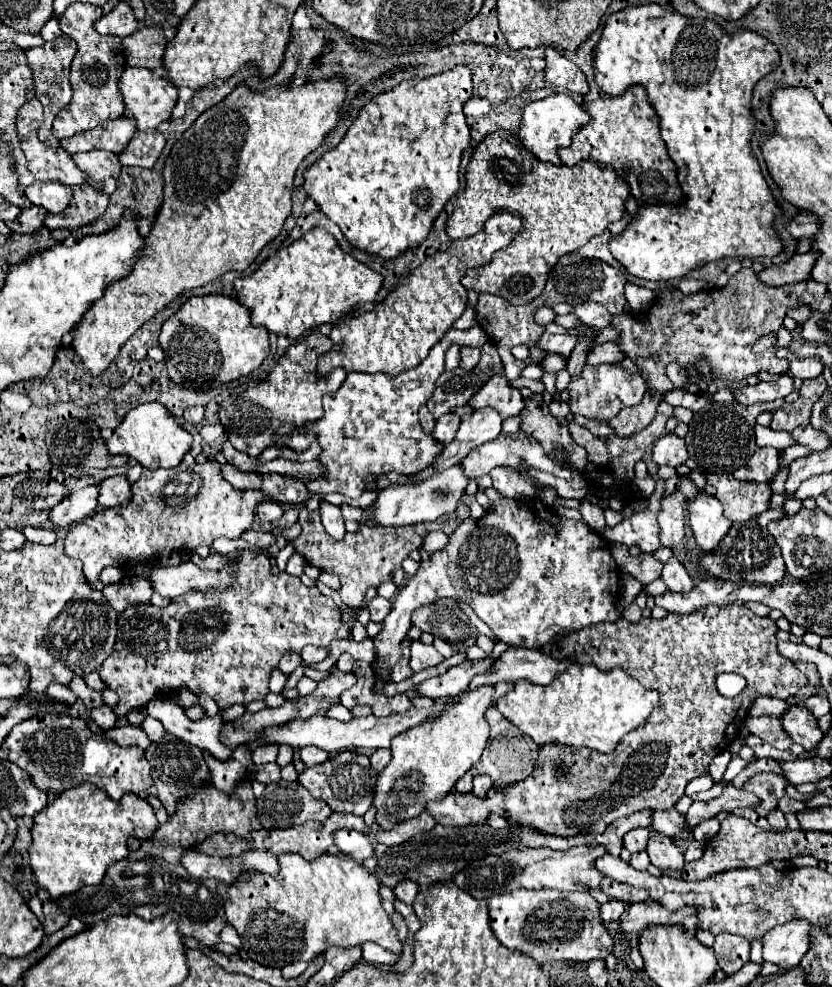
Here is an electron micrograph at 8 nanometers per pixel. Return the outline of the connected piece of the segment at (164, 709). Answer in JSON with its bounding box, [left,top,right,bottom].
[145,696,227,760]

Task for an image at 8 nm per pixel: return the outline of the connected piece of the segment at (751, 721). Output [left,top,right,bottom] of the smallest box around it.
[745,716,793,750]

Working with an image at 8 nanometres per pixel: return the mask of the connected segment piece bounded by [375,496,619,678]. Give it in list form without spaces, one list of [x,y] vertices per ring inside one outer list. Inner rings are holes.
[[[501,496],[499,502],[485,512],[483,518],[467,518],[449,536],[443,550],[429,554],[429,560],[421,560],[415,576],[407,580],[399,596],[393,600],[393,610],[383,620],[383,630],[375,636],[375,666],[381,678],[389,674],[389,668],[401,660],[401,640],[405,638],[413,610],[431,604],[439,598],[455,598],[467,602],[475,614],[491,628],[499,642],[509,646],[543,646],[557,634],[577,632],[585,626],[599,622],[615,622],[615,598],[619,592],[619,572],[611,558],[609,542],[587,530],[581,520],[561,518],[551,514],[539,498],[509,498]]]

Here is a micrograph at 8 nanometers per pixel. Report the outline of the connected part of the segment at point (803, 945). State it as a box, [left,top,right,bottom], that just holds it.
[763,920,813,970]

